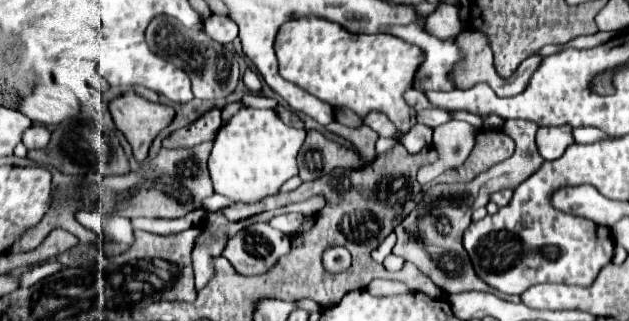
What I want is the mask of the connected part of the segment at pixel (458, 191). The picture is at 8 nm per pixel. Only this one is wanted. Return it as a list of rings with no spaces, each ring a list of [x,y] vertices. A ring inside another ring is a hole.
[[[513,155],[513,159],[505,159],[503,163],[497,163],[485,175],[479,175],[469,183],[429,187],[423,195],[421,205],[415,211],[411,211],[395,229],[397,245],[393,247],[393,253],[417,265],[425,275],[433,279],[435,285],[439,285],[449,295],[465,293],[465,291],[495,293],[493,289],[489,289],[487,283],[483,283],[475,275],[467,251],[461,245],[461,237],[471,223],[471,213],[479,207],[485,207],[489,203],[491,193],[499,189],[515,189],[519,183],[523,183],[529,177],[529,171],[533,171],[533,167],[529,167],[529,163],[521,159],[521,155]]]

